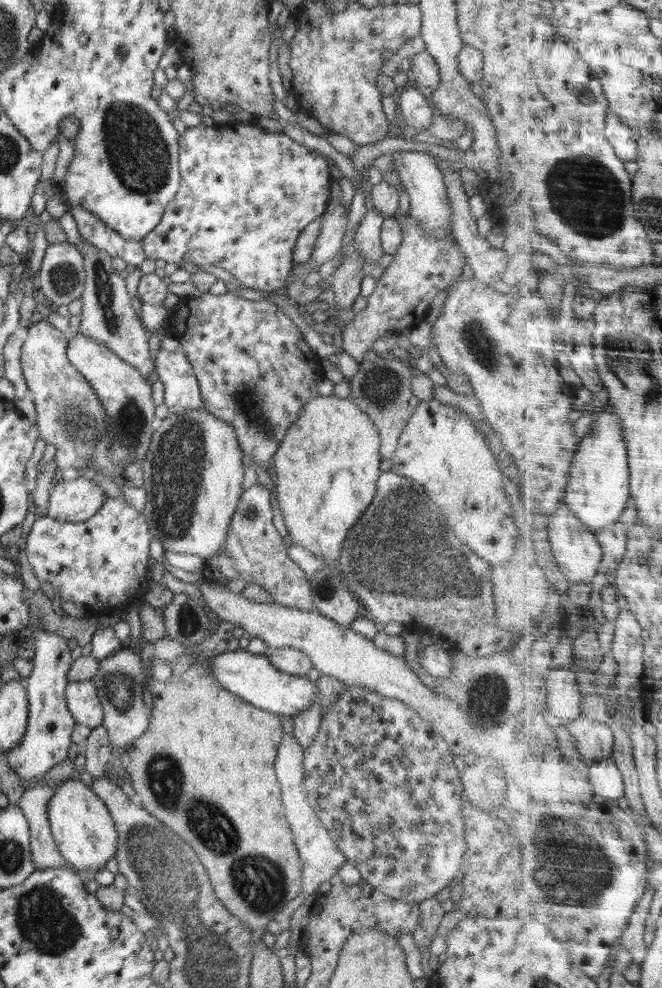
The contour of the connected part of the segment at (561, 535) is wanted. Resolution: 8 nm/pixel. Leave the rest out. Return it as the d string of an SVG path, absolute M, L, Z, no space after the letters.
M565 502L565 506L556 512L556 516L550 520L549 533L553 543L554 554L561 572L568 577L572 585L591 583L600 572L605 552L599 537L578 516L572 512L572 508Z

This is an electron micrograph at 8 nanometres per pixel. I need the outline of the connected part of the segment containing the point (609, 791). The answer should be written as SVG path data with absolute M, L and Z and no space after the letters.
M614 756L608 760L596 762L588 770L597 793L614 800L626 797L625 778Z

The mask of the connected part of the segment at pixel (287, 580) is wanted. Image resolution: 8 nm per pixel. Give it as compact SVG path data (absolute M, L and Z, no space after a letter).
M254 484L242 494L238 508L230 520L228 538L224 548L204 561L207 572L227 580L251 580L267 590L274 602L300 610L314 610L309 581L302 570L288 557L283 538L272 524L272 507L269 488Z

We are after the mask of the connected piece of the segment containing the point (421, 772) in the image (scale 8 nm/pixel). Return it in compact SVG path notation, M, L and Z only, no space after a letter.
M345 685L338 700L330 706L330 710L326 713L326 717L320 721L320 727L316 737L312 741L312 746L304 751L304 779L302 786L306 792L306 800L316 812L316 816L320 818L322 824L329 830L332 840L336 842L336 846L342 851L352 866L360 871L361 877L368 884L371 884L376 890L391 896L395 901L404 903L420 903L426 898L438 894L446 886L455 886L456 875L461 871L461 864L466 852L466 841L464 841L464 819L460 813L460 802L464 798L464 789L460 780L460 775L454 761L455 754L450 751L448 743L440 733L428 723L422 720L422 717L416 713L408 705L403 704L397 698L388 698L376 692L357 687L354 685Z

